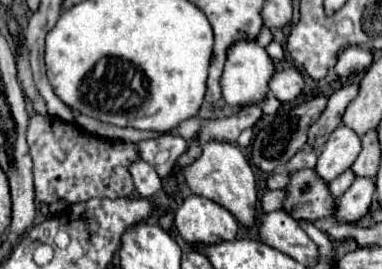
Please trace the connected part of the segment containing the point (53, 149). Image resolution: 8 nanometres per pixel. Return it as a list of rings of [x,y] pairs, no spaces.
[[[39,113],[29,119],[27,143],[33,157],[35,199],[41,203],[81,203],[93,197],[119,199],[133,195],[135,185],[129,167],[141,159],[139,151],[135,149],[137,143],[99,137],[75,123],[65,123],[51,115],[43,117]]]

